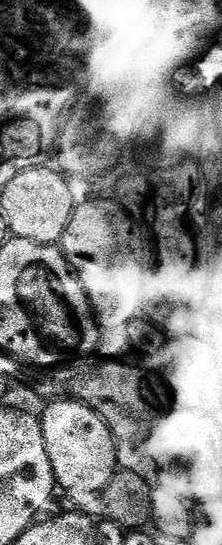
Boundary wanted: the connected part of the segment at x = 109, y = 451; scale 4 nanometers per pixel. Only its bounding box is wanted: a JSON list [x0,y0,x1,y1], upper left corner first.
[41,397,119,500]

